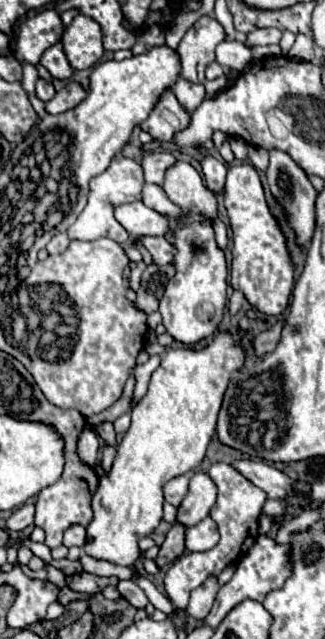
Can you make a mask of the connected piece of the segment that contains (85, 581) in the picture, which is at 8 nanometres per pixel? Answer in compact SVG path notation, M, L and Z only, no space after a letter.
M86 571L66 575L66 587L70 587L72 591L78 591L78 593L86 593L86 595L100 593L108 585L118 585L118 581L120 581L118 577L98 577L98 575L90 575Z

